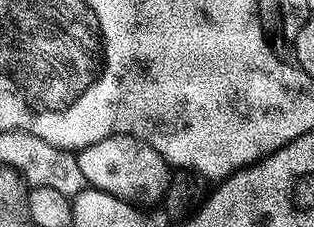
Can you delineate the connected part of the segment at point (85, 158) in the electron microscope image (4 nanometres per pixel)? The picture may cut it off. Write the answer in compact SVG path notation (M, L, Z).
M131 136L104 138L104 142L96 142L81 149L77 157L80 171L84 173L86 183L91 188L104 190L104 194L112 194L124 202L139 206L158 206L166 199L172 169L164 157L156 154L156 150L148 146L148 142L140 142L140 138Z

